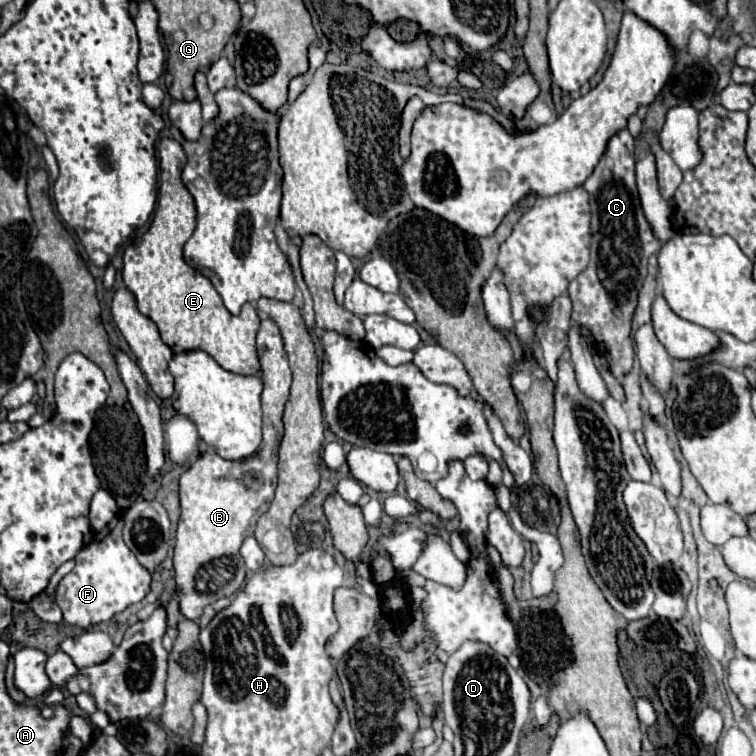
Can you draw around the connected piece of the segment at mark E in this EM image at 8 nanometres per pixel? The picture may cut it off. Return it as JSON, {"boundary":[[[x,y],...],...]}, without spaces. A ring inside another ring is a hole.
{"boundary":[[[164,137],[158,142],[158,157],[160,184],[156,213],[138,245],[125,250],[122,281],[136,297],[138,311],[158,325],[162,341],[174,353],[200,349],[230,373],[258,375],[260,363],[254,343],[256,309],[246,303],[240,315],[230,315],[210,279],[192,269],[182,257],[182,247],[196,227],[194,199],[180,179],[186,153],[176,139]]]}

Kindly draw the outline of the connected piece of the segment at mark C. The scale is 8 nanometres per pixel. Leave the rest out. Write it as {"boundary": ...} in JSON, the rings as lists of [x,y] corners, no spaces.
{"boundary":[[[620,129],[612,135],[594,173],[582,185],[590,195],[590,263],[568,287],[574,305],[572,319],[592,333],[598,351],[606,355],[608,367],[618,379],[632,369],[634,345],[630,339],[630,319],[646,277],[648,257],[662,247],[662,241],[654,237],[644,217],[634,181],[634,163],[634,139],[628,129]]]}

